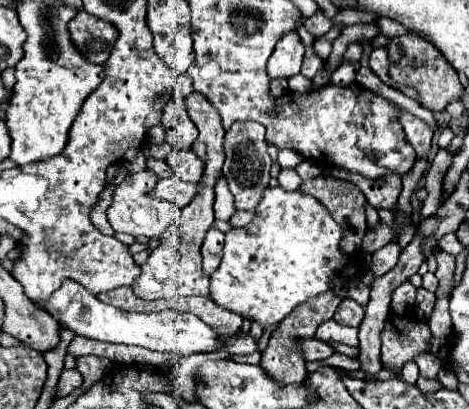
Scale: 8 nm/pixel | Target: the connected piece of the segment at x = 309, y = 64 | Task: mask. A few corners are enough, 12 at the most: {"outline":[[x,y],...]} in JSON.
{"outline":[[301,33],[305,59],[301,73],[313,79],[325,61],[313,49],[313,37]]}

